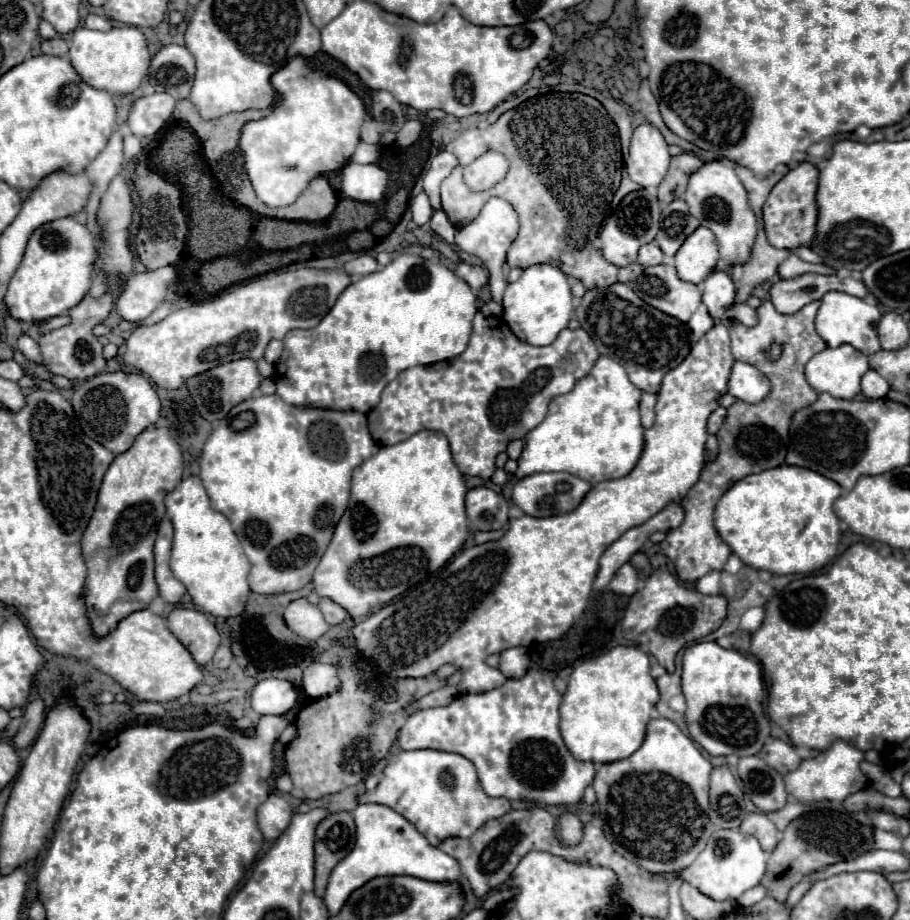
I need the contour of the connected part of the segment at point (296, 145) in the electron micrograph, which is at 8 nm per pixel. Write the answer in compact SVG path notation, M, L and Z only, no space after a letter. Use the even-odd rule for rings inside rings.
M302 56L280 68L272 76L272 86L282 94L280 104L274 106L270 116L248 122L242 128L240 148L258 198L268 206L288 206L308 186L310 178L338 170L350 160L360 142L360 124L366 118L366 110L344 82L314 72Z

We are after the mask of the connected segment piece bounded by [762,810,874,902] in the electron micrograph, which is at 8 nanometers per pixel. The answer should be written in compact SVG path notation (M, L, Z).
M810 810L804 812L800 818L788 824L784 830L782 842L774 848L768 860L766 874L762 878L762 886L768 890L768 896L774 900L786 900L788 892L808 874L814 870L820 870L824 866L856 858L864 852L874 850L874 834L870 826L860 824L852 814L848 812L836 812L836 810Z

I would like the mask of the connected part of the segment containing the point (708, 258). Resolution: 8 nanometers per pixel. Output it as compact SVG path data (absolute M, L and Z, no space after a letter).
M696 228L674 256L680 280L700 284L718 262L718 244L710 228Z

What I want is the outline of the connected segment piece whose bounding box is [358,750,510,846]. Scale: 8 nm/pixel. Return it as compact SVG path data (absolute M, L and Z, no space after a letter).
M408 750L394 754L382 776L380 782L374 790L366 790L364 794L358 796L358 802L374 802L374 804L384 804L402 814L420 834L426 836L426 840L432 846L438 846L442 840L456 836L456 838L470 838L484 822L492 818L500 818L510 810L510 800L506 798L492 798L488 796L476 776L476 768L470 760L466 760L460 754L450 754L450 752L440 752L440 750Z

